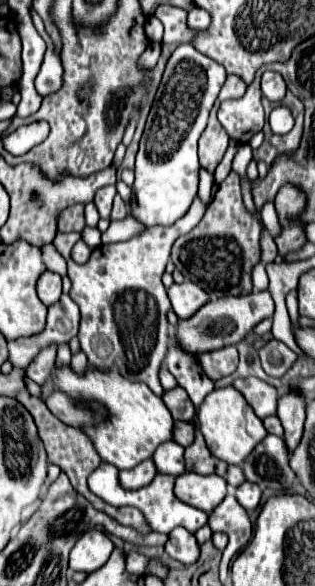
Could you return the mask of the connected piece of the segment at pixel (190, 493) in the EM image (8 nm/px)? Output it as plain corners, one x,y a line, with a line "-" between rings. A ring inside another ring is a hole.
184,473
176,479
174,493
180,501
202,509
204,513
212,513
220,501
226,497
228,483
220,475
200,475
200,473

